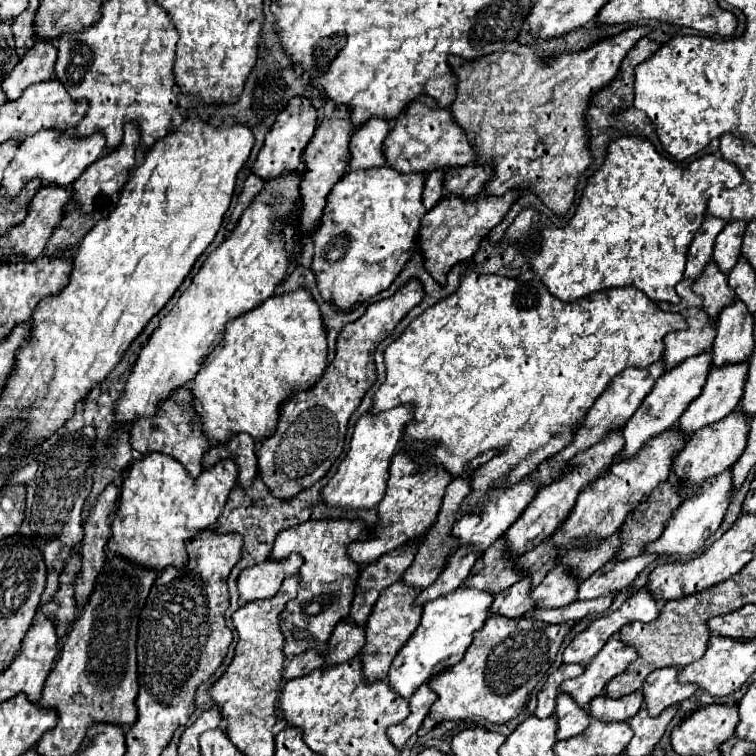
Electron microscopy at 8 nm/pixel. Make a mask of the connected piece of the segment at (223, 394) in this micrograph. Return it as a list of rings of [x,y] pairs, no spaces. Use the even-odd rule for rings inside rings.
[[[297,289],[269,297],[251,313],[227,323],[227,331],[217,349],[205,359],[197,377],[189,383],[193,405],[201,421],[201,431],[211,445],[225,445],[237,433],[247,433],[255,441],[271,437],[277,429],[279,409],[293,393],[311,389],[327,367],[327,339],[319,307],[307,289]]]

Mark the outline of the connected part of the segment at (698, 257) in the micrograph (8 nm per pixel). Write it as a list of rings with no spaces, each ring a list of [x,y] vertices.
[[[707,215],[703,225],[699,227],[699,231],[695,233],[689,251],[687,251],[687,267],[685,267],[685,277],[695,279],[703,273],[705,265],[711,261],[711,253],[713,253],[713,245],[715,245],[715,237],[723,231],[725,221],[719,217],[711,217]]]

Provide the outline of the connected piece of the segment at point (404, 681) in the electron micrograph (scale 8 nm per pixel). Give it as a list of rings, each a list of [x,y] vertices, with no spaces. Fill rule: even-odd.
[[[459,587],[435,601],[429,601],[423,607],[421,625],[415,629],[411,639],[397,653],[397,657],[389,669],[389,675],[387,675],[389,685],[403,699],[409,699],[421,683],[425,683],[433,675],[449,669],[451,665],[459,663],[463,659],[465,651],[469,649],[475,631],[479,631],[485,625],[493,599],[495,599],[495,593]]]

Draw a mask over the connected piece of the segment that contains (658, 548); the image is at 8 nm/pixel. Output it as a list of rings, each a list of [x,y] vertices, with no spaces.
[[[731,469],[727,473],[719,473],[719,477],[711,477],[711,481],[707,481],[707,485],[703,485],[703,489],[699,489],[699,493],[695,493],[695,497],[687,497],[687,501],[683,501],[673,513],[671,519],[667,521],[661,537],[653,543],[649,543],[645,547],[647,553],[657,553],[657,555],[691,555],[695,551],[699,551],[705,543],[707,537],[711,537],[717,527],[721,525],[727,507],[731,503],[733,497],[733,477],[731,477]]]

